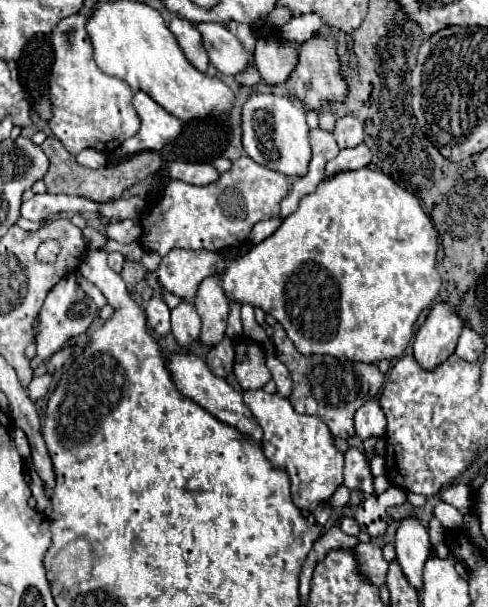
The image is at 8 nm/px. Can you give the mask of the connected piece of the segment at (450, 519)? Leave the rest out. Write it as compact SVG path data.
M445 502L437 504L435 518L443 524L443 528L459 528L463 524L463 514L457 508L453 508L451 504L445 504Z

